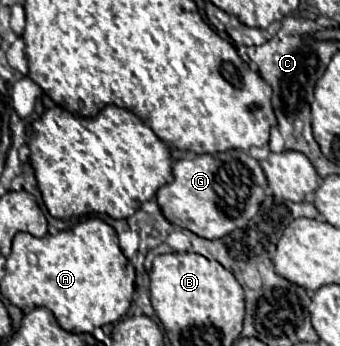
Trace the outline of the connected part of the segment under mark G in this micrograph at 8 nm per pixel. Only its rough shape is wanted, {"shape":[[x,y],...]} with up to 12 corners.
{"shape":[[243,150],[173,164],[155,198],[201,238],[243,228],[267,180]]}

